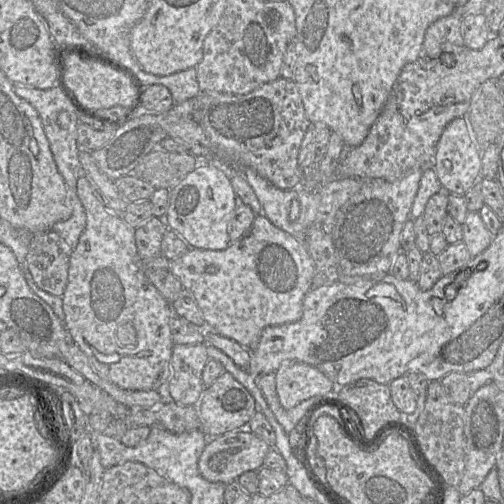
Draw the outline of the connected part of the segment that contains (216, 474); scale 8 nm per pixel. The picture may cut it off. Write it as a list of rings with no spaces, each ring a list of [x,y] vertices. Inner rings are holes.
[[[246,428],[217,437],[209,437],[198,461],[199,472],[210,482],[227,485],[236,481],[245,472],[260,470],[270,449],[266,442]]]

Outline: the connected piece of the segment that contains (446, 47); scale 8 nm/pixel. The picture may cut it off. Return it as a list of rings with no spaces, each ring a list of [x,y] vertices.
[[[449,15],[433,22],[426,30],[423,55],[438,58],[442,53],[464,47],[461,16]]]

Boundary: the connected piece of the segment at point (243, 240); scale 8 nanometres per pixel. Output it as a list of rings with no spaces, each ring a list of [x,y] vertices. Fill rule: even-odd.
[[[257,215],[251,227],[243,234],[243,236],[237,241],[232,242],[226,249],[207,250],[190,247],[184,254],[171,260],[170,268],[172,273],[180,280],[183,287],[194,295],[203,314],[206,328],[232,339],[248,349],[253,349],[257,345],[259,338],[266,327],[293,323],[301,318],[303,313],[303,300],[305,295],[311,289],[312,279],[314,276],[314,263],[305,243],[273,225],[263,215]]]

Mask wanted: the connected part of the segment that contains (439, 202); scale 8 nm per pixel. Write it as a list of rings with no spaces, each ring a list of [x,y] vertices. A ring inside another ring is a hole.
[[[441,192],[430,197],[422,215],[413,221],[415,244],[421,252],[429,252],[432,236],[441,232],[443,219],[450,216],[446,214],[450,194]]]

